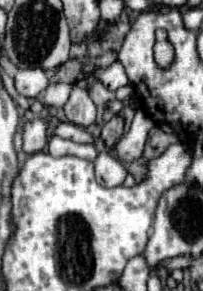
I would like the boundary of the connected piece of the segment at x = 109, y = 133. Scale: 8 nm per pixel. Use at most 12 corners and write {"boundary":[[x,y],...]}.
{"boundary":[[116,114],[104,128],[102,138],[114,146],[124,134],[124,118]]}

